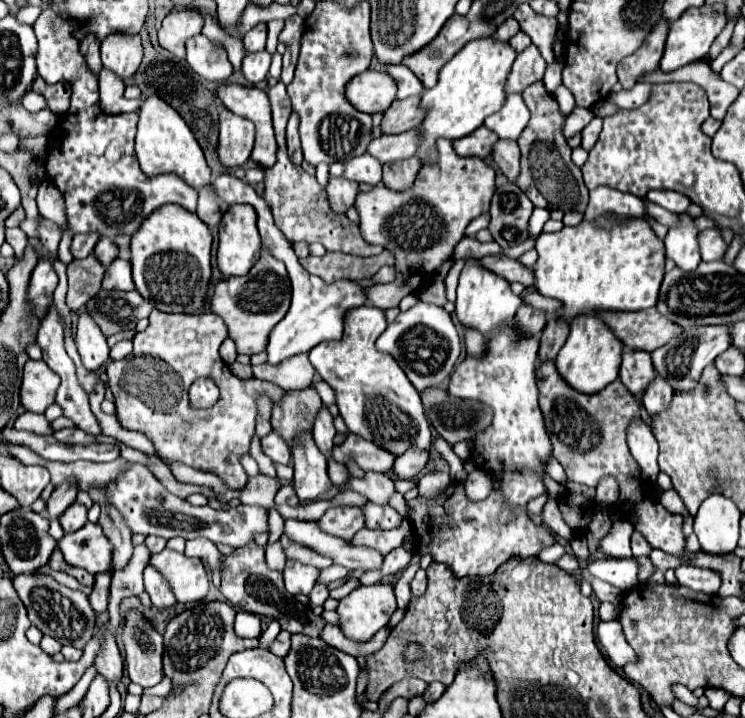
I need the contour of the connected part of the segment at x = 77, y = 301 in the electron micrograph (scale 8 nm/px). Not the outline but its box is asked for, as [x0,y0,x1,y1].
[67,255,105,311]

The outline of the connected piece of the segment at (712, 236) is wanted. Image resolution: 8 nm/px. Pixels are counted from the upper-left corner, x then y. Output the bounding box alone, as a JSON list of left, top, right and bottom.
[699,227,727,261]

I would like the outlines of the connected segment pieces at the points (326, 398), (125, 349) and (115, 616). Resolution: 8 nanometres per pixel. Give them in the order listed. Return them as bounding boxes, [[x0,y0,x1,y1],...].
[[313,381,335,405],[111,341,133,359],[109,543,151,633]]

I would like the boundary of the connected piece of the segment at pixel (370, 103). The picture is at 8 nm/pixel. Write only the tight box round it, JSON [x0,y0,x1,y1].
[345,69,397,115]

